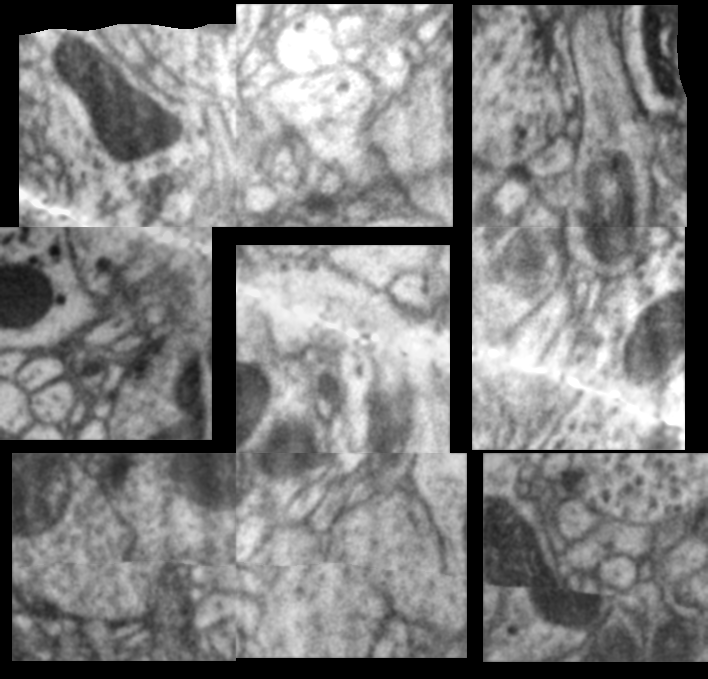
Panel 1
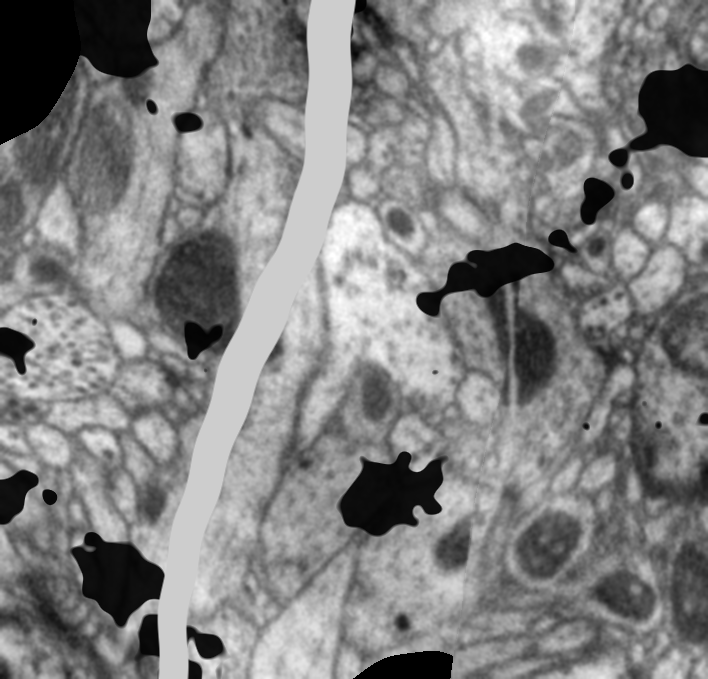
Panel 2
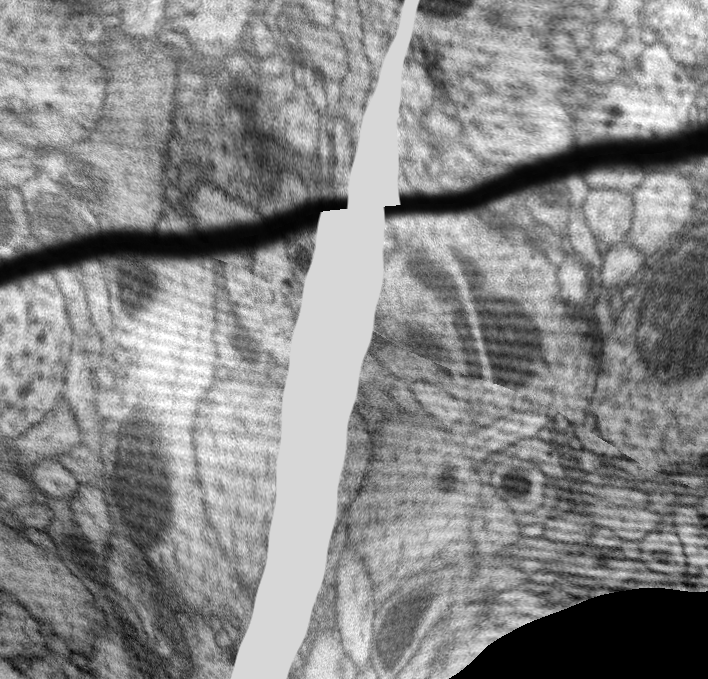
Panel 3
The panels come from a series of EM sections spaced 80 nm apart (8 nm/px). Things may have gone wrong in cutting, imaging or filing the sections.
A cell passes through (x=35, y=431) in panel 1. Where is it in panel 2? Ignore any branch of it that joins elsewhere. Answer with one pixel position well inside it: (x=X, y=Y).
(x=599, y=315)

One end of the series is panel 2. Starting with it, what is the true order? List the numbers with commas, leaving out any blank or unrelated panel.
2, 3, 1

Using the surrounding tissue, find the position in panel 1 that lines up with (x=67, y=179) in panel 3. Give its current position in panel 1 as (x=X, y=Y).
(x=510, y=214)

